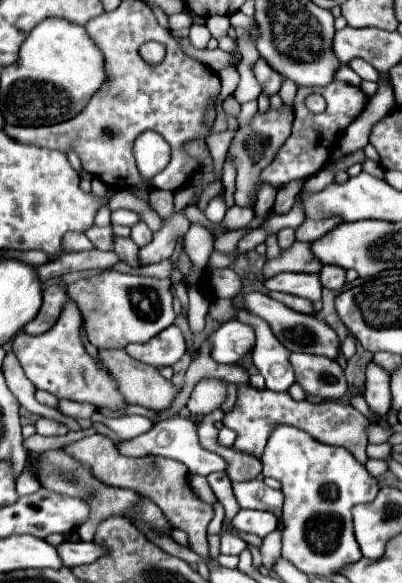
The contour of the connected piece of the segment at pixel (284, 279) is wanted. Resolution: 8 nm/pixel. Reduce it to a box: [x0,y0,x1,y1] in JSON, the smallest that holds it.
[265,273,321,301]

